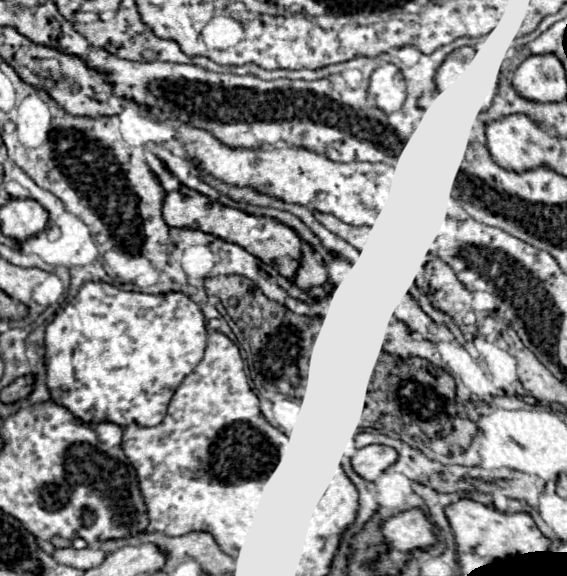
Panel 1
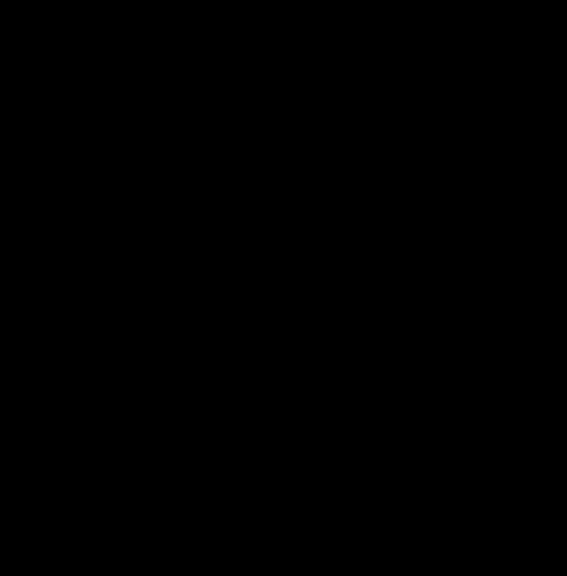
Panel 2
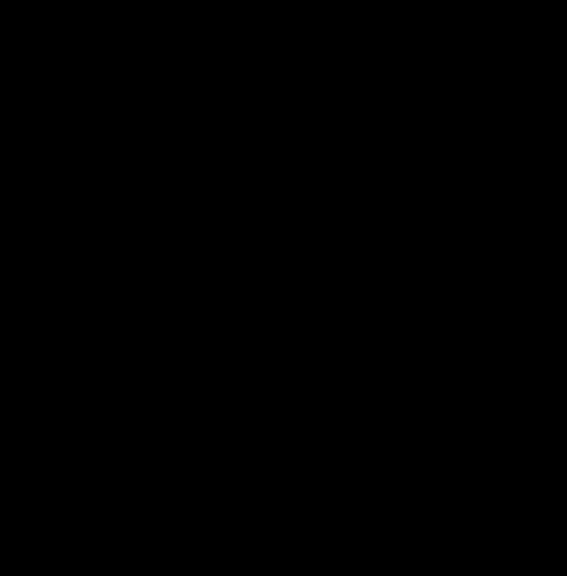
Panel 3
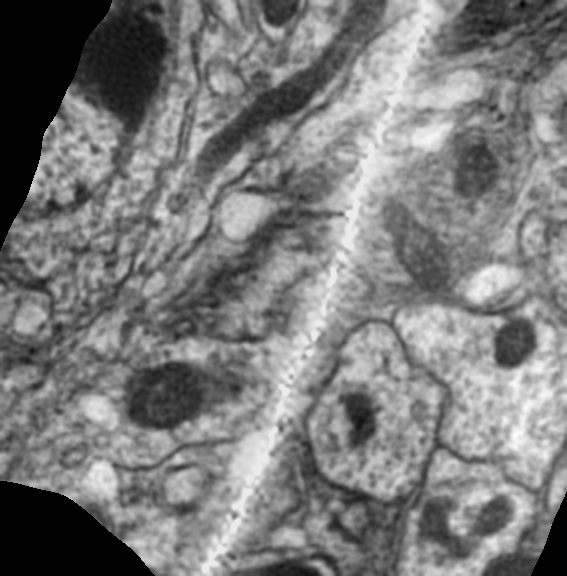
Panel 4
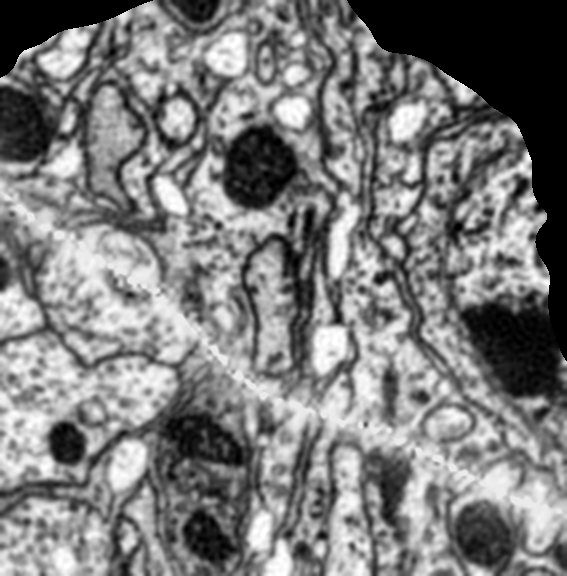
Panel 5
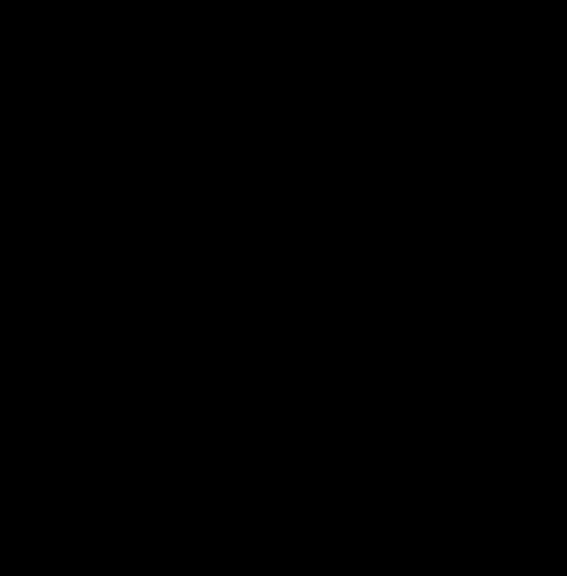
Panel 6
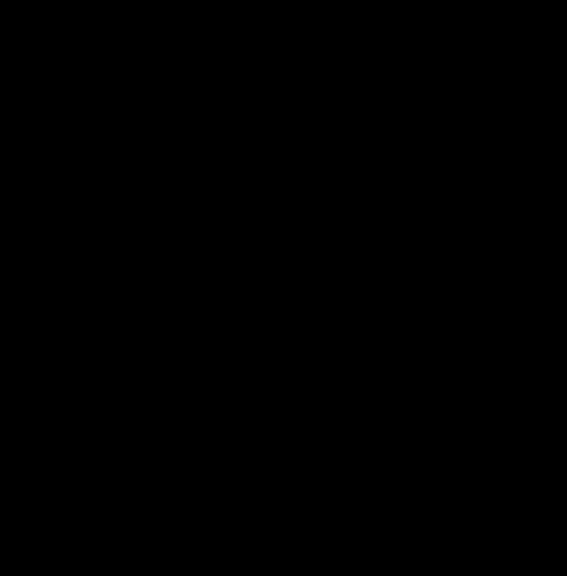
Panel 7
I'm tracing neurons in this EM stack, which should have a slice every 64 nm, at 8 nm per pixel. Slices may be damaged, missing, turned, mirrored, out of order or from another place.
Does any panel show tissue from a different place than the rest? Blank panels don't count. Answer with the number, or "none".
none

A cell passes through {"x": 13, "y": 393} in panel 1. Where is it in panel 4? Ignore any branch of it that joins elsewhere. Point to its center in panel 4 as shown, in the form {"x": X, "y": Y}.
{"x": 355, "y": 517}

